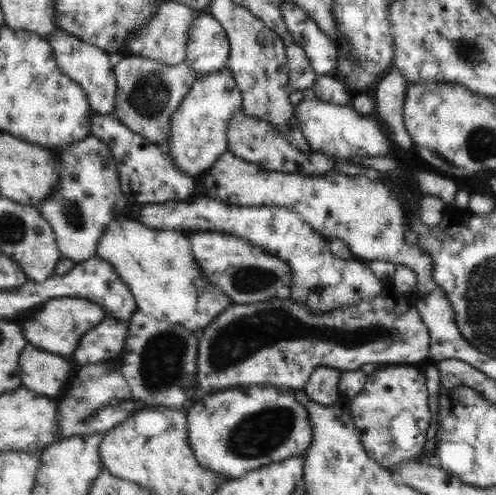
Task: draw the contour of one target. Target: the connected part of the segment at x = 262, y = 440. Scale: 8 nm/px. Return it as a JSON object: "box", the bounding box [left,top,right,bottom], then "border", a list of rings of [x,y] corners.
{"box":[186,384,312,479],"border":[[[241,384],[232,388],[212,391],[199,397],[186,409],[188,440],[197,465],[215,472],[221,479],[237,479],[251,470],[279,462],[287,458],[299,458],[307,454],[312,439],[309,415],[303,405],[297,403],[294,391],[271,384]]]}

